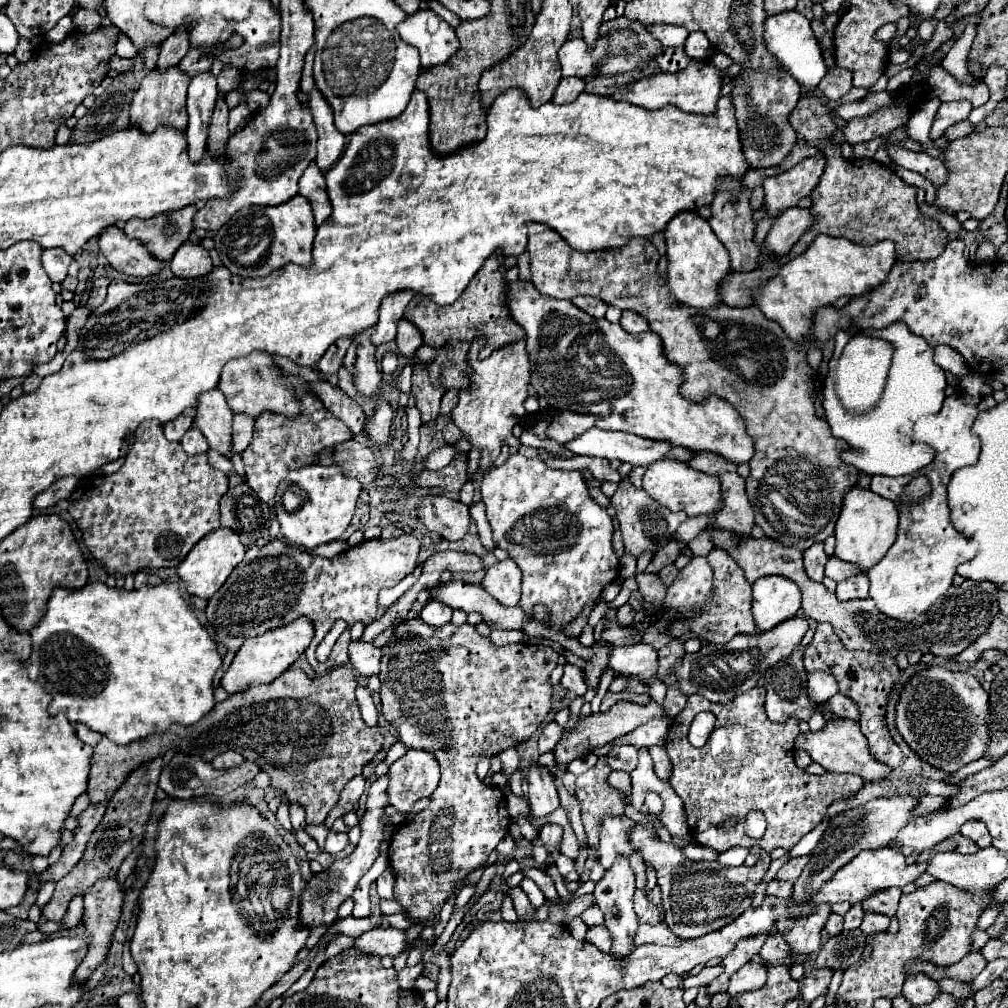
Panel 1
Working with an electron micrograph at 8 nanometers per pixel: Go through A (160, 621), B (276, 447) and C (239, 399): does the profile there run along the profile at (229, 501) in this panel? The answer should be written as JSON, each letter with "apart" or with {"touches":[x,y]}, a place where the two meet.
{"A":"apart","B":{"touches":[255,494]},"C":"apart"}

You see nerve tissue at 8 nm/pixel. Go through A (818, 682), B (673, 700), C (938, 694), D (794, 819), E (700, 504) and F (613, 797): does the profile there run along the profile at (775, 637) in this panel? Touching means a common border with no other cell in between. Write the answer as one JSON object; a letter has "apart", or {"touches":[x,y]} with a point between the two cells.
{"A":"apart","B":{"touches":[680,690]},"C":"apart","D":{"touches":[724,702]},"E":"apart","F":"apart"}

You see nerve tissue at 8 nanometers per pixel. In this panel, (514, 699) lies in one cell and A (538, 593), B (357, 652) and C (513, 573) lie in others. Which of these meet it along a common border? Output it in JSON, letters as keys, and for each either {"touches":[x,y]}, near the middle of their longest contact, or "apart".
{"A":"apart","B":{"touches":[379,661]},"C":"apart"}

